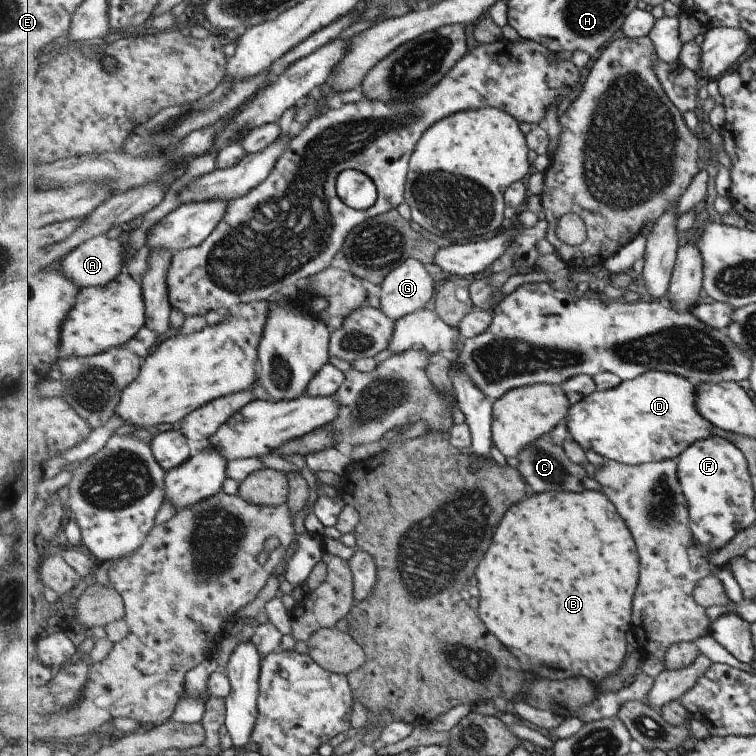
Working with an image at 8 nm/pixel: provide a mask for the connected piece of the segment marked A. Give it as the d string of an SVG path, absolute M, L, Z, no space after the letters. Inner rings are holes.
M96 236L70 252L58 267L81 289L105 286L125 272L123 246L127 251L127 243L122 236L115 240Z

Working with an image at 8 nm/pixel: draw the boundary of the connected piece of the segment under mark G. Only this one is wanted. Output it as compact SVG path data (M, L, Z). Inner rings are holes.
M407 259L399 265L393 272L390 272L385 280L381 282L378 291L379 309L383 310L383 314L388 315L396 322L401 318L408 316L417 310L423 310L427 306L427 302L431 300L433 292L435 292L435 275L429 274L427 268L421 262L413 259Z

